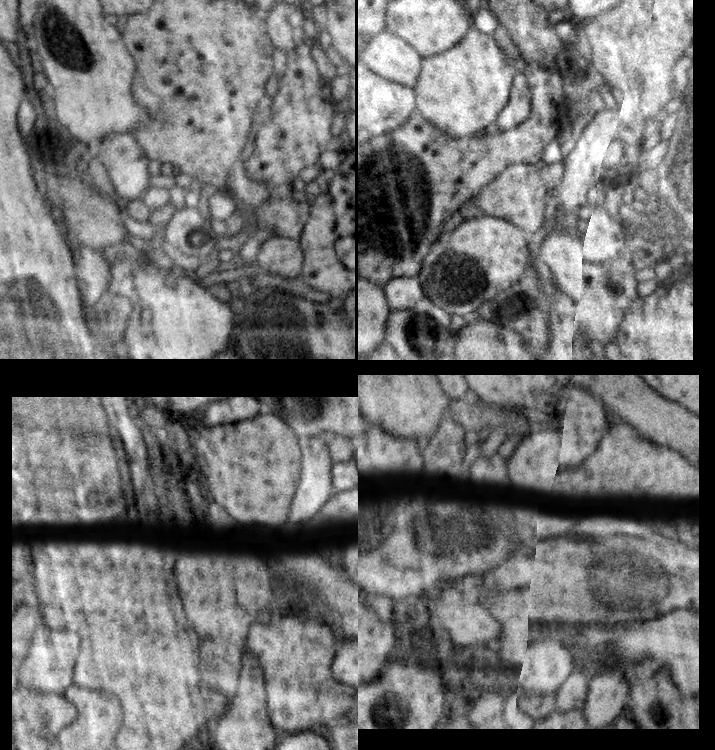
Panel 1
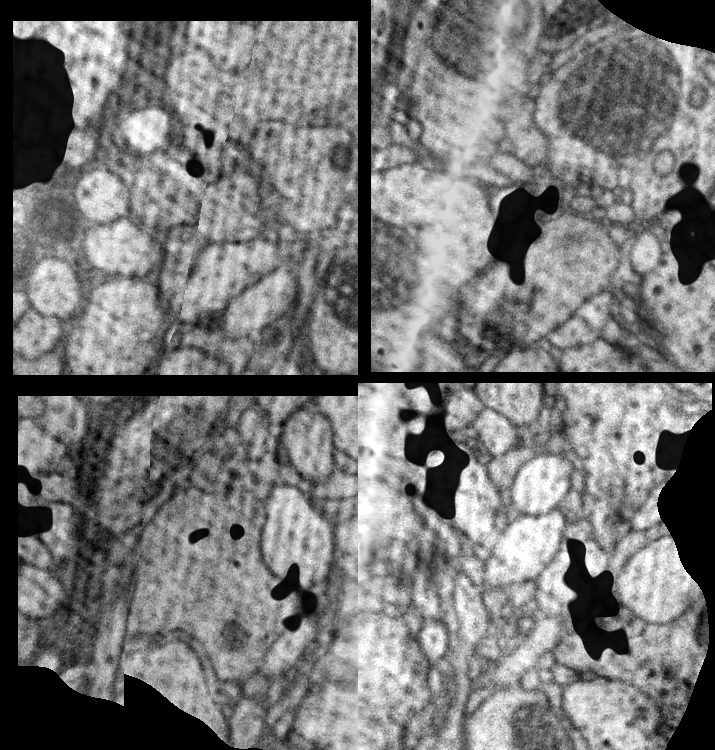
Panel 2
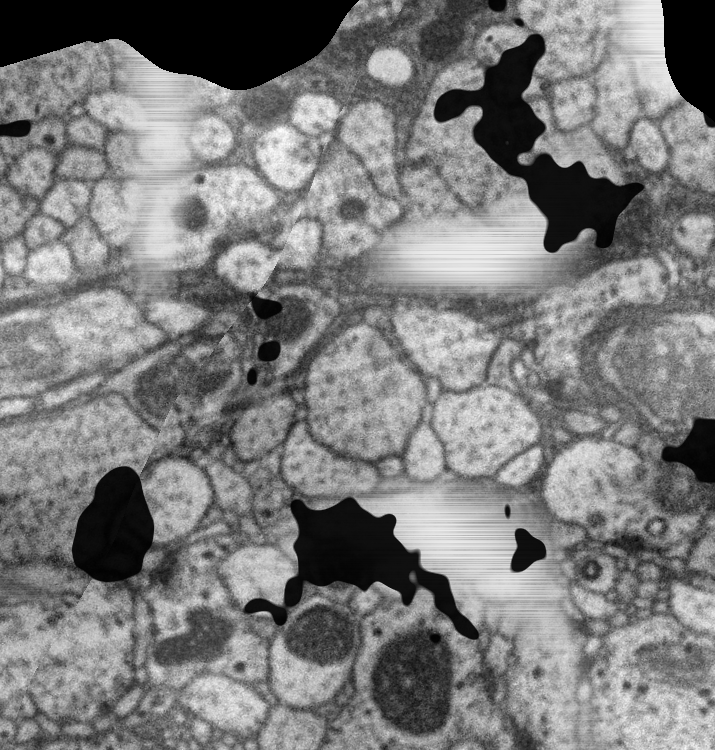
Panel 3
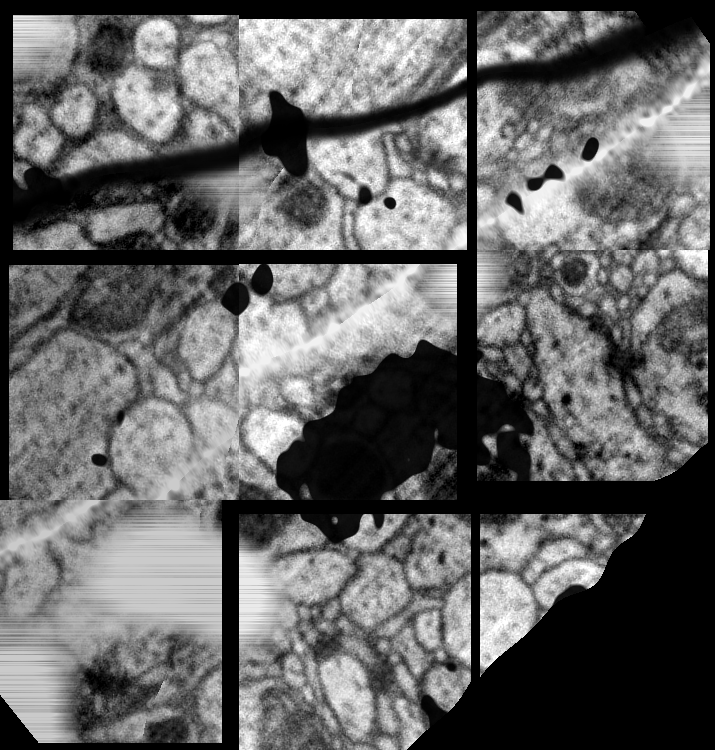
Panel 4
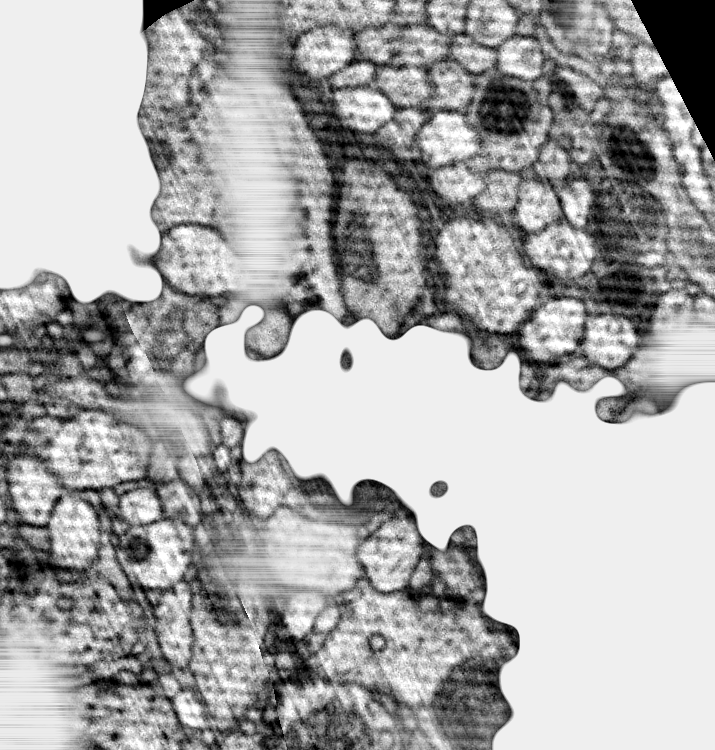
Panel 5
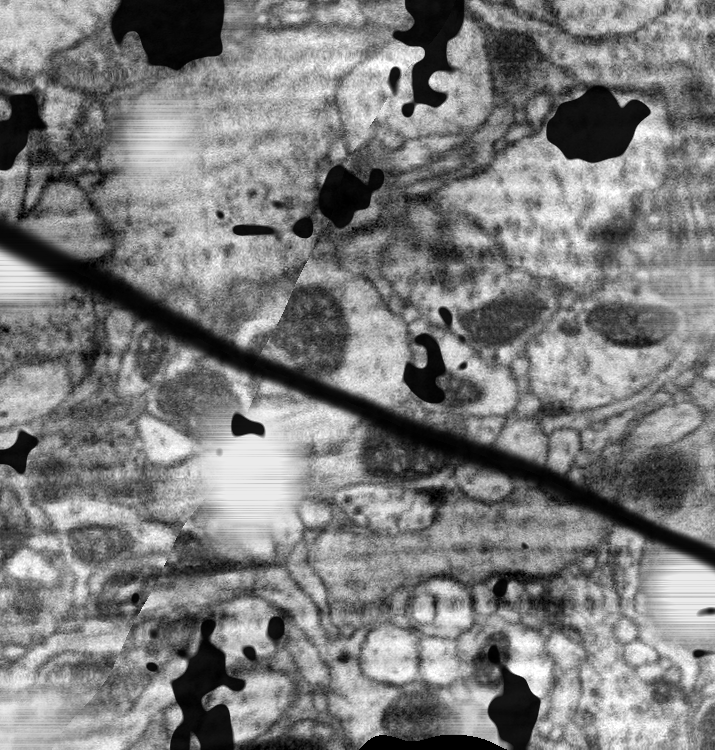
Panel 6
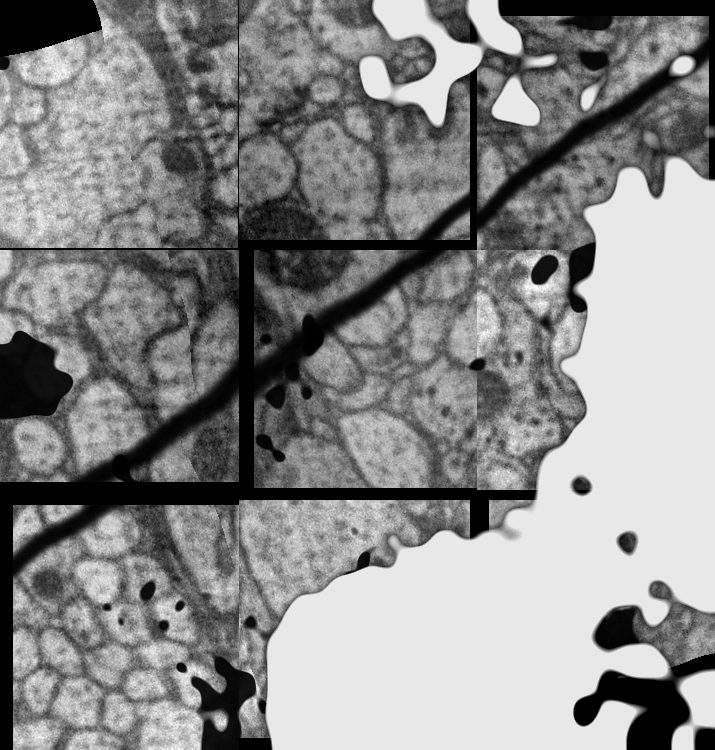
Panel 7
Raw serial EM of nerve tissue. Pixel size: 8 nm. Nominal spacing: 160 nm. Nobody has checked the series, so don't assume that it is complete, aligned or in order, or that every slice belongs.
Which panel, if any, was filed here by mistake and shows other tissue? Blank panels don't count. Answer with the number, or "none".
6

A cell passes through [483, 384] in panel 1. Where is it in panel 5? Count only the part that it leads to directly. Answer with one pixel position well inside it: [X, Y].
[92, 449]

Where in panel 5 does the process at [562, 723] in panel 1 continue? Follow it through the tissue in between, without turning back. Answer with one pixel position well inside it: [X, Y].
[423, 45]

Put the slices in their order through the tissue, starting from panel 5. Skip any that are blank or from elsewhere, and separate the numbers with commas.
5, 2, 7, 4, 3, 1

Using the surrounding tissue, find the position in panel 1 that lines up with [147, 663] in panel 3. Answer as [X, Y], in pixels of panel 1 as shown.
[630, 282]

